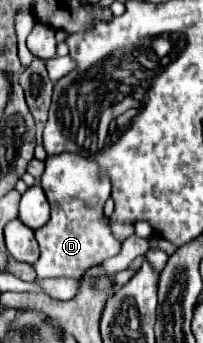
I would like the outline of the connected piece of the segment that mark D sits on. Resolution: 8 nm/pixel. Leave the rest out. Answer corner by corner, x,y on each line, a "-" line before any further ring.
76,153
48,157
40,185
48,197
52,215
50,221
36,231
36,241
42,251
40,259
34,263
38,279
80,279
86,269
120,253
120,241
112,235
110,225
104,221
104,203
110,197
110,183
108,179
100,181
98,165
94,165
94,161

